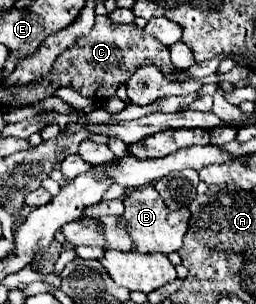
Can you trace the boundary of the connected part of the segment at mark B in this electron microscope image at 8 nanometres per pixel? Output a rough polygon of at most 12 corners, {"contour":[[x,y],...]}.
{"contour":[[153,185],[125,189],[125,231],[139,253],[183,245],[191,217]]}

